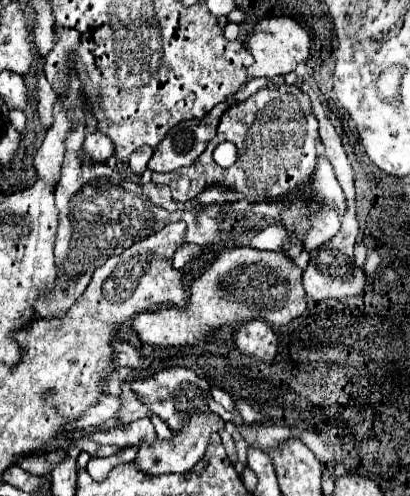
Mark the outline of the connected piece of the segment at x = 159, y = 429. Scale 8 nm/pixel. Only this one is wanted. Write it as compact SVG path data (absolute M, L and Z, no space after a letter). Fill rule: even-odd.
M153 415L150 420L154 425L157 436L161 440L170 440L172 438L172 433L170 432L170 429L168 428L166 423L162 422L162 420L157 415Z

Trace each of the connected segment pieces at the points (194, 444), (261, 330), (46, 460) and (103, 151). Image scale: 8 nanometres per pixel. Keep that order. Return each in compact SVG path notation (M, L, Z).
M206 413L206 415L194 415L190 417L190 421L174 435L174 441L158 441L154 443L154 447L146 447L144 443L138 447L138 455L134 465L150 475L164 475L164 473L188 473L188 469L192 469L198 459L204 455L206 447L208 447L208 439L212 433L218 433L224 429L224 419L216 413Z
M250 321L250 323L242 325L240 331L232 335L232 339L240 353L244 353L248 357L256 357L258 361L272 363L272 359L276 355L278 337L274 335L272 327L262 321Z
M56 449L48 455L34 454L28 457L22 457L18 461L18 466L24 471L28 471L31 475L45 475L46 473L52 473L56 469L56 465L68 455L66 449Z
M98 131L90 133L86 139L84 139L84 145L82 145L86 157L92 161L92 163L106 163L112 155L114 155L114 145L112 141L106 137L106 135L100 135Z

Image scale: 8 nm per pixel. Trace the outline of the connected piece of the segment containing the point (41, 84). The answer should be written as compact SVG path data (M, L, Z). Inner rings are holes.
M40 75L40 79L38 79L38 115L40 115L44 129L50 127L50 123L52 123L52 105L56 103L56 99L58 99L56 91L50 87L46 77Z

